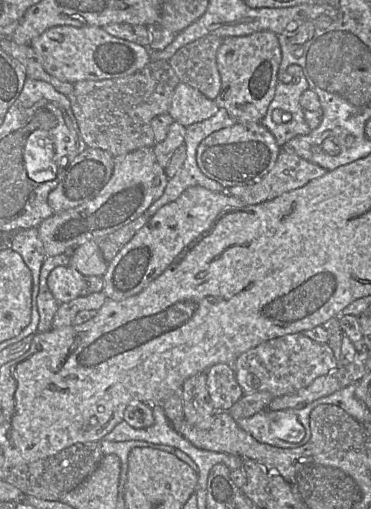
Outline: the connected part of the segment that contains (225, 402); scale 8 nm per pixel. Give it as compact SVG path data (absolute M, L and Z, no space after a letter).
M217 363L206 371L207 390L216 411L228 411L244 395L233 364Z

